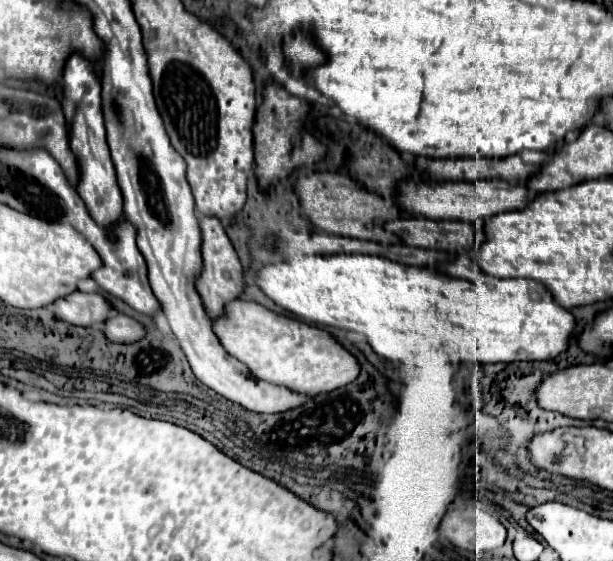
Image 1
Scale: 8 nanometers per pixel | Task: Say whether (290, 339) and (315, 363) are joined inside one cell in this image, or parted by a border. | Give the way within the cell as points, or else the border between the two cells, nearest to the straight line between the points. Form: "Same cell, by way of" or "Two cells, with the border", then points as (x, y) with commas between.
Same cell, by way of (298, 351)

